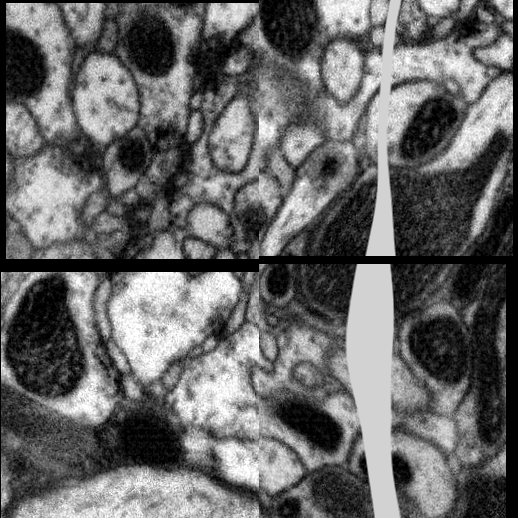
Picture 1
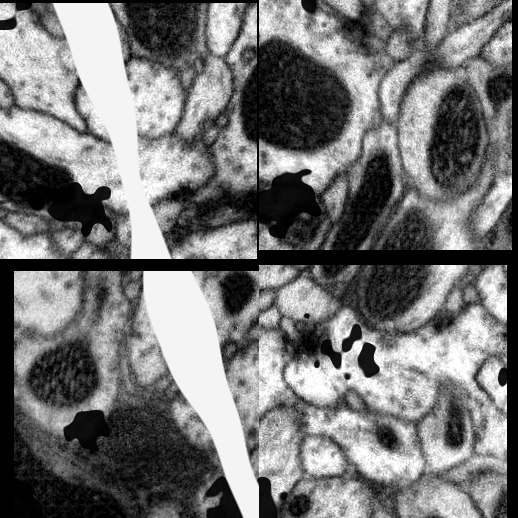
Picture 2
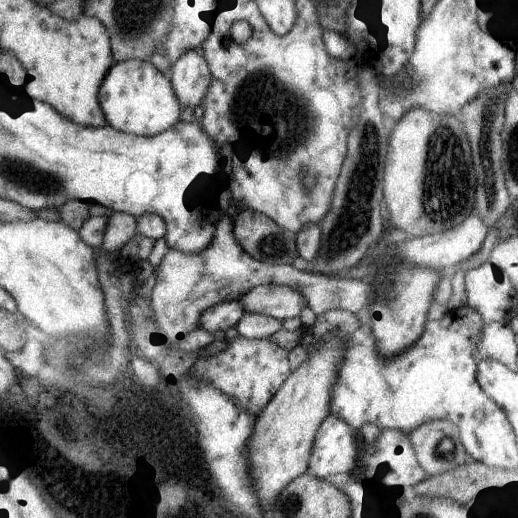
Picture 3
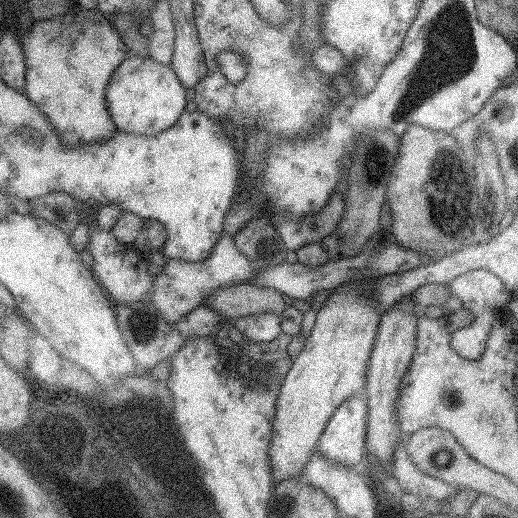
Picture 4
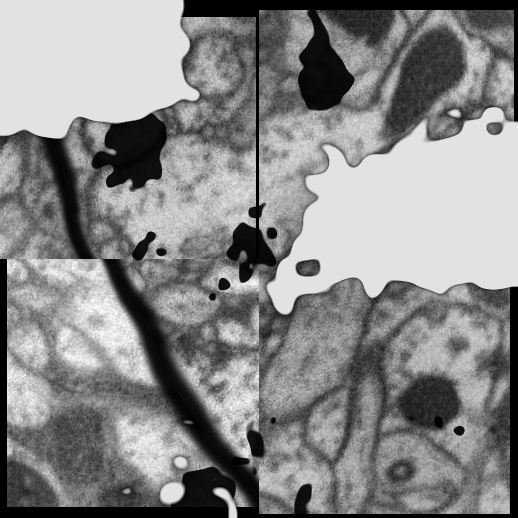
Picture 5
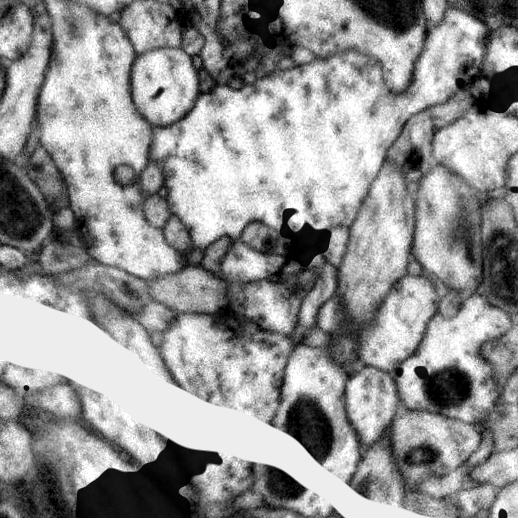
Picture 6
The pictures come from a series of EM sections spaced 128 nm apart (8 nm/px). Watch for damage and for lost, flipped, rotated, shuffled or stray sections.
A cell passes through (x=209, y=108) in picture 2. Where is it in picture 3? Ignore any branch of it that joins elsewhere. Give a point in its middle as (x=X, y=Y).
(x=190, y=75)

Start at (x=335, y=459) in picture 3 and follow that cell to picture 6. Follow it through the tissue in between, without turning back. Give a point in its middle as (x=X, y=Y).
(x=373, y=399)

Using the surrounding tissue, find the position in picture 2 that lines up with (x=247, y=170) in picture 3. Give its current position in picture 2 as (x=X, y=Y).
(x=268, y=151)

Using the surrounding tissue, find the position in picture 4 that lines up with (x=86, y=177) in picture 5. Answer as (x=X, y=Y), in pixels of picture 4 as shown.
(x=115, y=148)

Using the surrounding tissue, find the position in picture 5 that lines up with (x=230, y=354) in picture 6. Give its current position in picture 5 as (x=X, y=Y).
(x=195, y=372)

